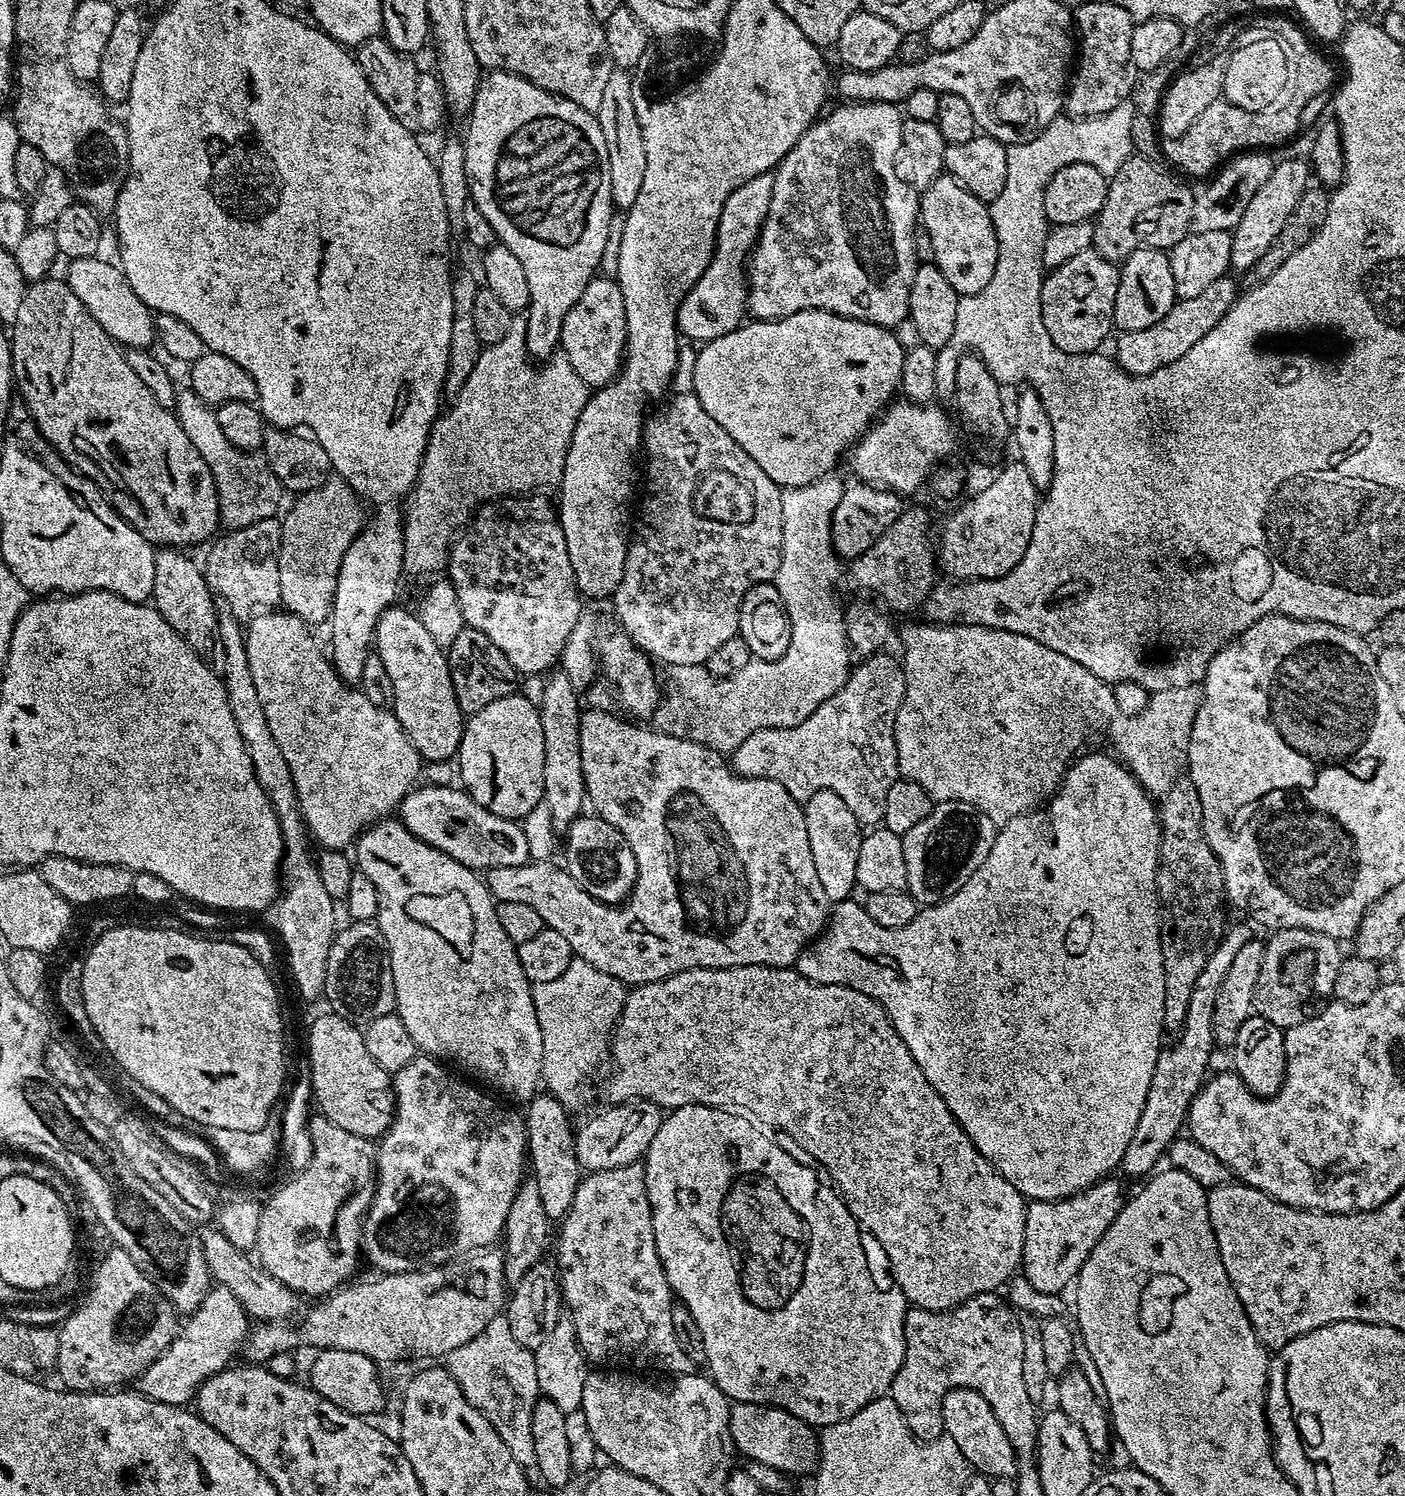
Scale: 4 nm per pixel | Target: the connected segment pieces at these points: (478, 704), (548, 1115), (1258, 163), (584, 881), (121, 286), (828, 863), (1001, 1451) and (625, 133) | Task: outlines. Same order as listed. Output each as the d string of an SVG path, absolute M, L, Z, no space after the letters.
M465 626L450 642L446 649L450 682L454 686L454 698L461 712L471 714L490 706L490 702L498 702L498 698L506 698L517 691L518 674L510 662L506 662L506 654L486 638L478 630Z
M550 1094L533 1096L525 1108L528 1109L523 1109L522 1119L526 1129L526 1160L530 1174L532 1170L530 1180L538 1186L538 1196L549 1221L559 1222L570 1210L570 1202L574 1200L576 1187L582 1179L582 1169L574 1149L574 1128L568 1125L569 1113Z
M1264 150L1242 152L1227 161L1207 181L1208 184L1196 197L1194 206L1194 218L1192 219L1192 231L1206 232L1208 230L1226 230L1231 232L1242 222L1242 214L1246 206L1250 206L1254 194L1258 194L1259 188L1270 179L1270 174L1276 169L1277 161L1271 160L1269 153Z
M581 814L569 826L563 840L565 860L563 863L570 878L580 890L604 904L623 904L632 893L636 881L634 854L624 834L614 826L610 826L610 822L606 822L601 816Z
M94 255L90 258L78 258L67 265L69 268L66 283L70 290L78 294L78 302L86 306L94 322L98 322L98 326L102 326L102 330L106 330L108 337L115 340L117 345L125 349L153 347L156 331L152 321L152 309L144 305L138 294L134 294L130 282L126 282L122 269L115 263L107 264L100 259L99 255Z
M818 790L809 800L803 801L806 818L806 834L810 837L810 855L814 857L814 871L818 873L818 883L832 904L841 904L849 899L856 883L858 850L862 839L862 825L856 816L834 794L834 790Z
M955 1388L950 1390L942 1398L942 1422L944 1432L950 1438L954 1438L958 1450L966 1458L966 1462L979 1475L998 1480L1007 1480L1015 1477L1016 1455L1014 1448L1010 1446L1010 1438L1006 1438L1006 1430L998 1418L994 1418L994 1410L990 1410L990 1402L982 1398L969 1388Z
M614 70L610 74L610 82L606 82L606 90L602 97L602 106L594 113L602 130L602 138L606 138L606 154L610 158L610 198L616 210L627 210L634 206L638 199L638 190L642 190L642 178L646 174L646 146L642 146L642 126L638 126L638 114L634 110L634 98L637 93L632 89L632 80L627 71Z

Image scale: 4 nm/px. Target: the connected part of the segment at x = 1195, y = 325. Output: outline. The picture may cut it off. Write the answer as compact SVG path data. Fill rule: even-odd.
M1224 275L1218 278L1210 287L1198 294L1198 298L1186 298L1177 300L1175 306L1162 318L1162 322L1154 322L1154 326L1149 326L1146 330L1134 330L1133 332L1120 332L1115 337L1116 352L1114 359L1116 366L1123 372L1129 372L1131 376L1145 376L1154 374L1154 370L1162 370L1162 366L1170 366L1170 362L1178 362L1182 354L1187 354L1198 342L1204 338L1230 311L1232 305L1236 303L1238 289L1231 280L1231 275Z

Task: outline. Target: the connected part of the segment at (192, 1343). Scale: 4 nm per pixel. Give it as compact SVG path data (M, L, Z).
M219 1286L209 1287L200 1305L185 1320L188 1321L185 1324L183 1321L167 1350L154 1358L154 1362L150 1362L135 1381L135 1391L149 1396L154 1402L187 1405L205 1380L229 1367L231 1360L228 1359L235 1352L237 1355L250 1327L249 1317L238 1298L234 1298L230 1290Z

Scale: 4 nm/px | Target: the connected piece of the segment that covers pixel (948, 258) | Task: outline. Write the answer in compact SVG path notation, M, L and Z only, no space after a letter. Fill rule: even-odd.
M941 174L929 188L919 193L920 214L919 223L926 228L934 246L933 263L942 270L942 275L950 286L954 286L957 297L973 296L978 290L983 290L994 275L994 266L998 266L998 238L994 234L994 222L989 205L984 204L970 190L966 190L952 176Z

